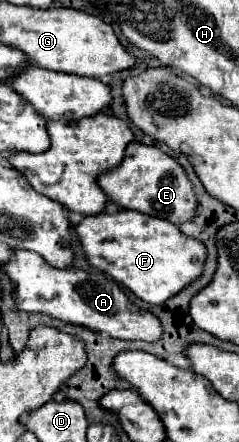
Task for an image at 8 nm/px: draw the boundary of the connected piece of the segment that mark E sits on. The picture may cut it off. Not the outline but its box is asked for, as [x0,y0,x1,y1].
[100,141,198,225]

